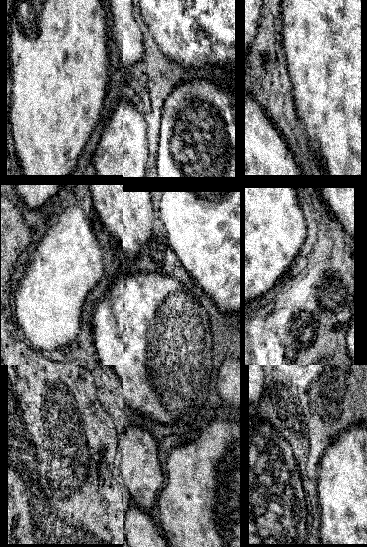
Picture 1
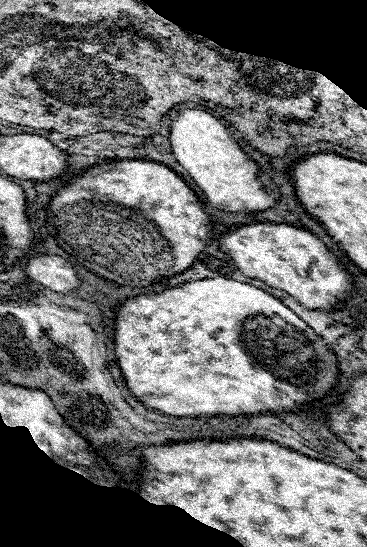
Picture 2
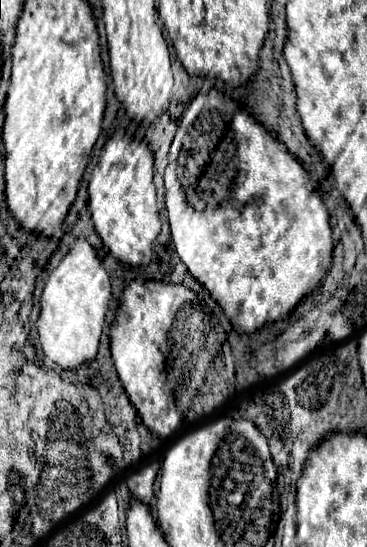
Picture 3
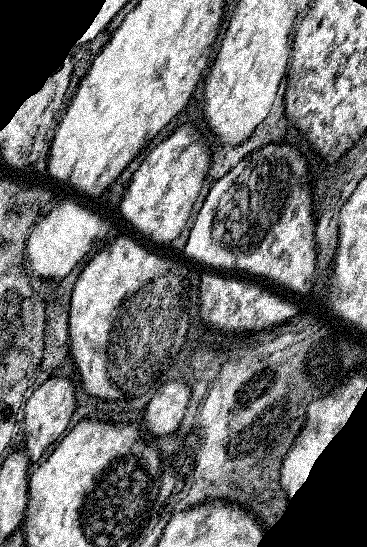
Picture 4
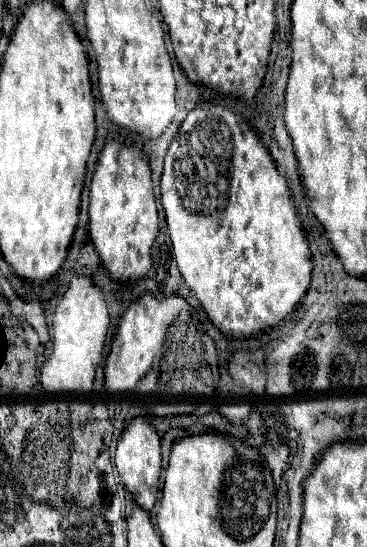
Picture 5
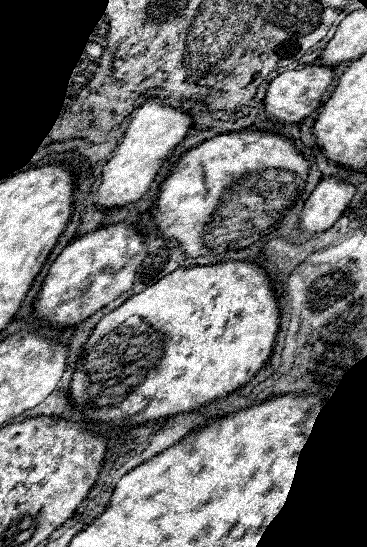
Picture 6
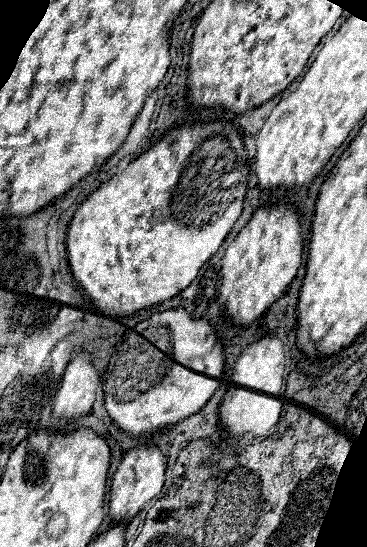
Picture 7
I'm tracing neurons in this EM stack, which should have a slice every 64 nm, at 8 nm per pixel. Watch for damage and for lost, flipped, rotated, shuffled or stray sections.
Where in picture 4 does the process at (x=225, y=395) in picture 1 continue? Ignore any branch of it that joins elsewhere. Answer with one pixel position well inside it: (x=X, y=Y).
(x=163, y=415)

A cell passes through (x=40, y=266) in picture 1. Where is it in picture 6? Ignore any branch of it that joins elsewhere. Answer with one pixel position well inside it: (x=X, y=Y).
(x=154, y=133)

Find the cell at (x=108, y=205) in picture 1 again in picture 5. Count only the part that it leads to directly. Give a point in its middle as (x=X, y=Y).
(x=123, y=220)

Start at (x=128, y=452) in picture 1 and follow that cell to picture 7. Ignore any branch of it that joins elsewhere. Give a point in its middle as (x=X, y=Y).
(x=139, y=474)

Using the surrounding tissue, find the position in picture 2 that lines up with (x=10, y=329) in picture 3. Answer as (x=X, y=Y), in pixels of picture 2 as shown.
(x=214, y=89)

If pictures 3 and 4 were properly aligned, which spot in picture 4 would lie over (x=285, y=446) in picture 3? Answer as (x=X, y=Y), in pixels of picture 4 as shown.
(x=183, y=482)

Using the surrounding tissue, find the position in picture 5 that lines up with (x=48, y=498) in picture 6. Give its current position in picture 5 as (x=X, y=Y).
(x=248, y=20)

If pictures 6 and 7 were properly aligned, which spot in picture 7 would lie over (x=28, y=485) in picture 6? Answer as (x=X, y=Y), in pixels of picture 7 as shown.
(x=254, y=25)

